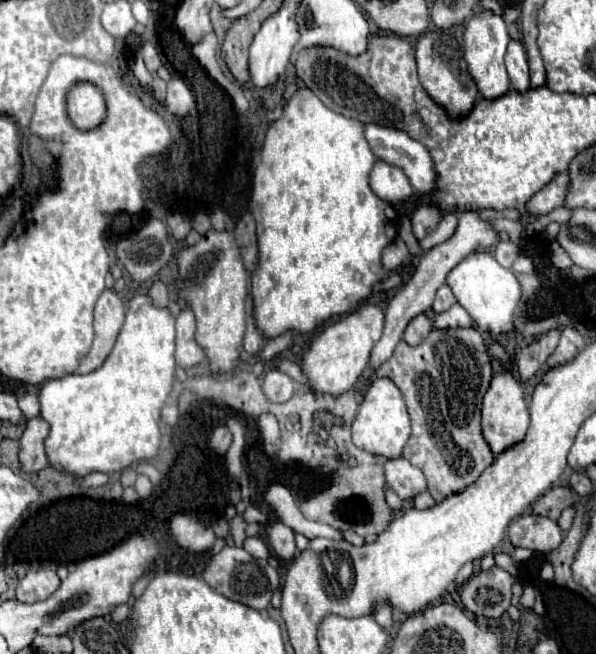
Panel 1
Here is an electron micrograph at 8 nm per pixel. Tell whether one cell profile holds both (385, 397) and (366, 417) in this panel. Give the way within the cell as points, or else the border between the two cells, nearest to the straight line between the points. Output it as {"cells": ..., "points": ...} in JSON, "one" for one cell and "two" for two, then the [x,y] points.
{"cells":"one","points":[[377,413]]}

